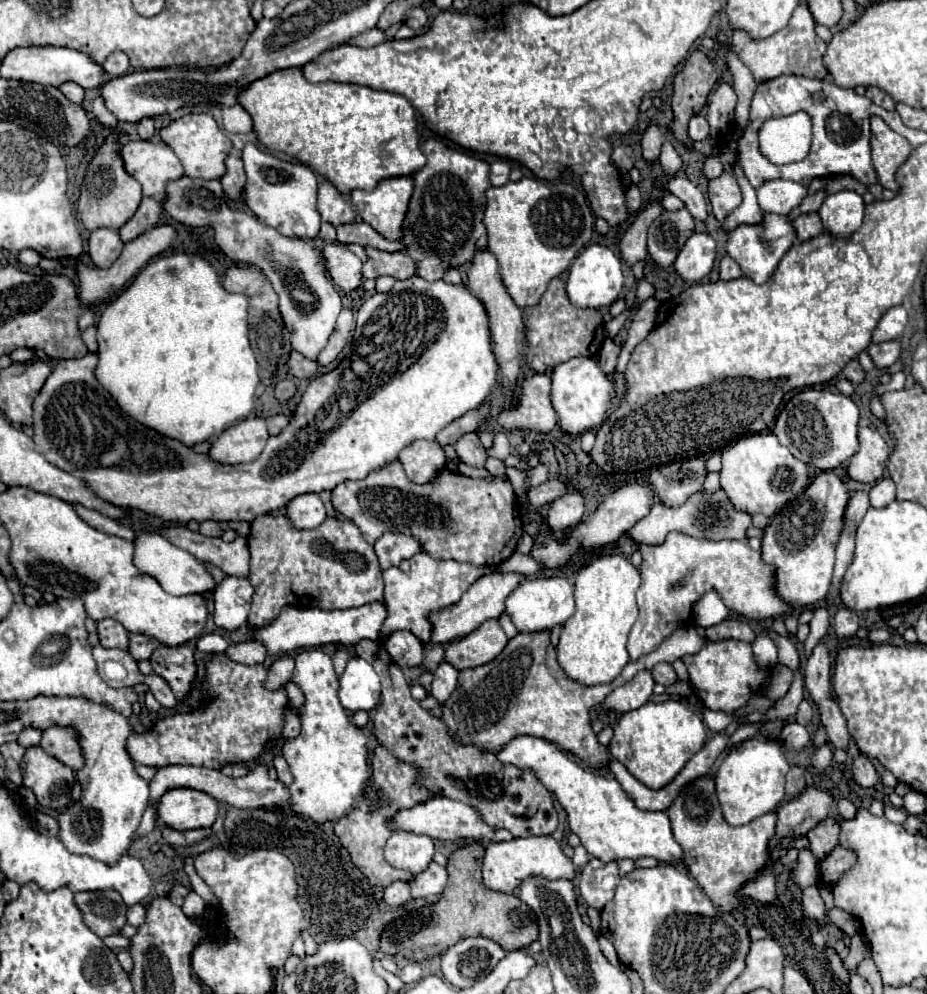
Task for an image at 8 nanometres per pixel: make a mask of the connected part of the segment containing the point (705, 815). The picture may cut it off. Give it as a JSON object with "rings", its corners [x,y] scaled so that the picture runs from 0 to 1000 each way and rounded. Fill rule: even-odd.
{"rings":[[[757,780],[738,790],[718,818],[725,828],[725,838],[738,856],[742,878],[753,886],[753,890],[777,916],[790,916],[796,910],[794,896],[805,886],[813,884],[828,866],[828,846],[835,838],[837,818],[826,818],[800,832],[785,830],[777,816],[772,790],[766,780]]]}

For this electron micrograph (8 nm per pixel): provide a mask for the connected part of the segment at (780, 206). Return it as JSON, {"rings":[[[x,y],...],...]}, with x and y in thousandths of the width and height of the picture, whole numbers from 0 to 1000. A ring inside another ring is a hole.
{"rings":[[[826,182],[822,188],[816,190],[818,204],[822,212],[852,216],[872,196],[872,188],[861,182]]]}

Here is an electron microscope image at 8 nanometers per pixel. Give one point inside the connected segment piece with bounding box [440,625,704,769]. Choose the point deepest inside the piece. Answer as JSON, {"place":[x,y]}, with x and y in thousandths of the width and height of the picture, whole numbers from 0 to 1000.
{"place":[565,695]}

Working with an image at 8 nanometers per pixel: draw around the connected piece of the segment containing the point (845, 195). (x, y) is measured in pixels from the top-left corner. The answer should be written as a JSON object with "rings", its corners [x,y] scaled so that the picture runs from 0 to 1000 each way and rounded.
{"rings":[[[906,192],[889,200],[882,216],[893,234],[902,238],[917,238],[930,226],[932,202],[923,192]]]}

